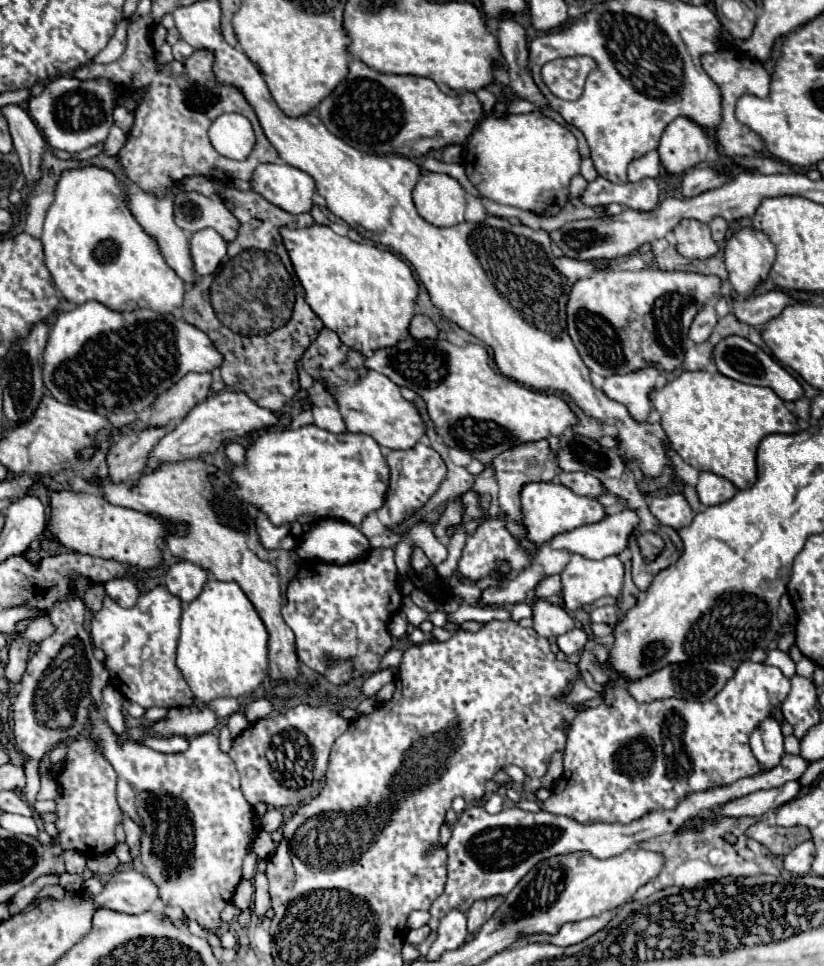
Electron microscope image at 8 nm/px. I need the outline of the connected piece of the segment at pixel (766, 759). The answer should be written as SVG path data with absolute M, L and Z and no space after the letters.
M772 716L766 718L750 736L750 748L764 770L778 766L780 758L784 756L784 736L780 732L780 722L776 722Z

